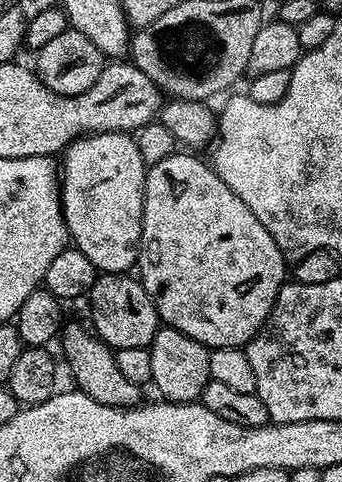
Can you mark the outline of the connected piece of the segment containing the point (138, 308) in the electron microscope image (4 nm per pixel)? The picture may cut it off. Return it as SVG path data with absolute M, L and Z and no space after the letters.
M108 272L99 275L90 287L90 320L93 331L99 340L117 350L128 346L149 348L158 332L160 321L152 298L144 290L141 279L125 272Z

